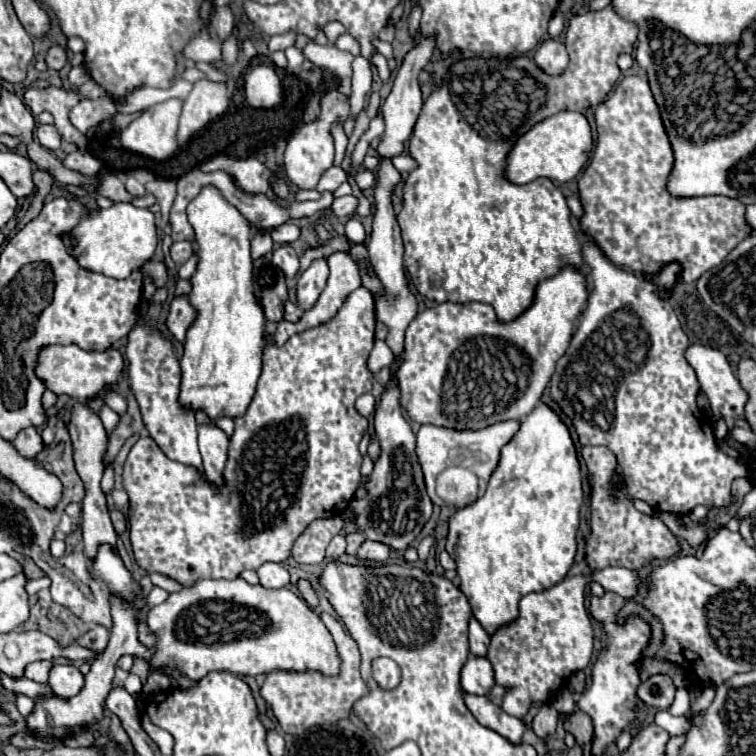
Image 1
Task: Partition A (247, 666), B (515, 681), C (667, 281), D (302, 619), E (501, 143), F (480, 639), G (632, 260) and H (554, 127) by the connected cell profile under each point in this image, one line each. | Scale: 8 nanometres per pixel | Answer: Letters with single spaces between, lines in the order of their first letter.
A D
B
C
E
F
G
H

